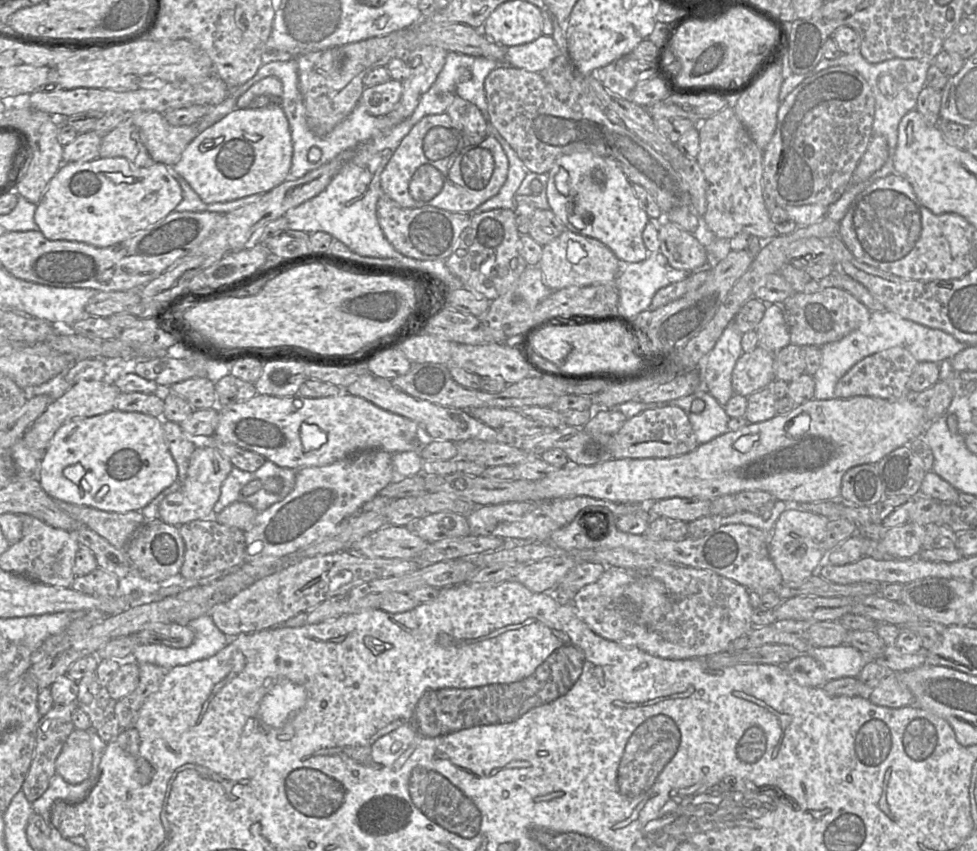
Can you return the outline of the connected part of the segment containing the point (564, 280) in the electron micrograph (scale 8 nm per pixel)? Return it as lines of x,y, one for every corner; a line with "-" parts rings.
566,229
543,246
538,267
542,271
544,284
554,291
574,286
615,284
622,270
622,263
602,242

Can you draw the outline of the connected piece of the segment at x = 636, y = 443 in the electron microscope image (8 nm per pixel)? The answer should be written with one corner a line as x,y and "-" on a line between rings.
667,406
641,412
626,420
612,435
612,458
670,458
695,450
699,442
684,410

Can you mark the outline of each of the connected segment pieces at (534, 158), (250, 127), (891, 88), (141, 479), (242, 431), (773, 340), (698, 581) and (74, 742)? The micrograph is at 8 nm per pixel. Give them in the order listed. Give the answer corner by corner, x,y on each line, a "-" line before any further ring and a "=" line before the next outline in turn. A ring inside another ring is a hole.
499,64
486,77
484,89
490,123
517,153
528,172
548,173
554,162
562,155
592,152
613,160
632,184
644,187
654,197
662,213
668,213
675,207
691,206
690,193
680,174
651,145
625,126
616,125
607,118
605,109
591,91
586,77
576,73
568,99
561,101
554,96
553,89
547,85
540,73
=
279,102
251,109
236,108
200,132
172,167
206,204
267,193
288,180
293,145
288,119
=
858,49
850,54
842,54
840,57
836,59
822,58
820,62
807,73
788,74
788,76
785,78
779,92
780,103
805,79
815,75
816,73
824,69
834,66
845,66
861,74
869,84
875,99
875,113
872,124
872,137
883,136
887,140
887,161
879,170
873,173
868,179
857,184
850,184
849,187
845,190
845,192
841,195
841,197
827,207
827,218
830,218
836,222
840,222
845,216
851,203
860,192
865,190
876,180
885,178
895,173
893,164
898,141
898,125
904,115
906,115
908,112
912,110
915,110
918,96
926,84
926,75
931,63
933,62
928,62
927,60
919,60
912,58
894,58
891,60
883,61
881,63
872,64
864,59
864,57
861,55
=
112,410
64,423
42,459
37,478
53,499
126,513
141,510
177,479
177,465
169,451
163,418
140,412
=
345,391
337,396
320,398
303,397
298,393
283,397
257,393
247,401
219,406
219,423
214,436
225,443
253,451
280,467
294,470
325,466
353,453
370,449
381,449
391,454
420,450
425,440
431,440
423,437
422,429
415,421
386,411
=
783,303
768,304
764,316
755,329
759,347
771,353
790,345
790,334
783,311
=
658,561
647,572
636,572
621,567
606,567
605,572
596,582
584,586
576,593
573,599
573,605
576,608
577,616
584,621
594,633
607,640
614,641
619,645
637,648
651,655
665,659
705,658
706,656
726,651
732,641
749,634
753,628
751,621
753,608
749,603
748,591
749,590
741,584
720,576
711,570
682,566
668,561
-
644,574
661,581
663,584
651,580
635,582
637,576
=
74,729
56,759
56,774
70,784
79,784
89,776
92,760
89,731

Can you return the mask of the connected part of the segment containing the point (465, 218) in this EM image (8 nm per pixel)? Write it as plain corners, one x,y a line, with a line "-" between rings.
382,194
377,203
377,218
387,240
403,255
418,260
446,260
456,250
472,214
450,212
434,206
405,208

